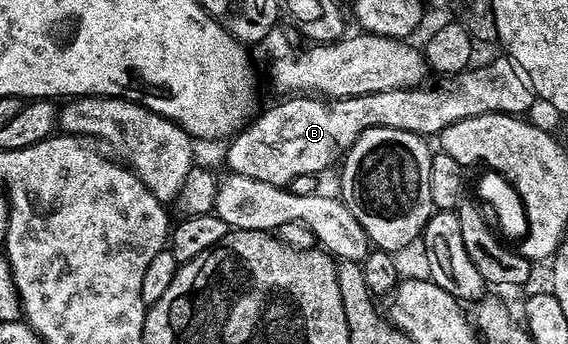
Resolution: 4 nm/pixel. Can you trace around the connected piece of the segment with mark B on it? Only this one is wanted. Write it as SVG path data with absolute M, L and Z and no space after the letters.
M497 54L487 65L474 67L452 77L451 84L453 88L429 88L430 86L396 88L383 90L379 94L346 96L330 100L314 98L309 94L290 95L282 99L285 100L282 104L267 109L265 113L262 111L256 118L250 119L248 124L228 141L229 149L225 152L225 160L229 163L228 171L243 174L243 178L257 178L259 182L271 182L277 188L289 188L292 180L297 180L300 176L313 176L316 172L323 171L333 159L334 161L338 159L342 150L347 150L357 141L361 132L372 128L407 130L416 136L433 138L456 120L471 118L484 112L528 113L525 111L532 106L533 100L538 99L532 82L504 54Z

